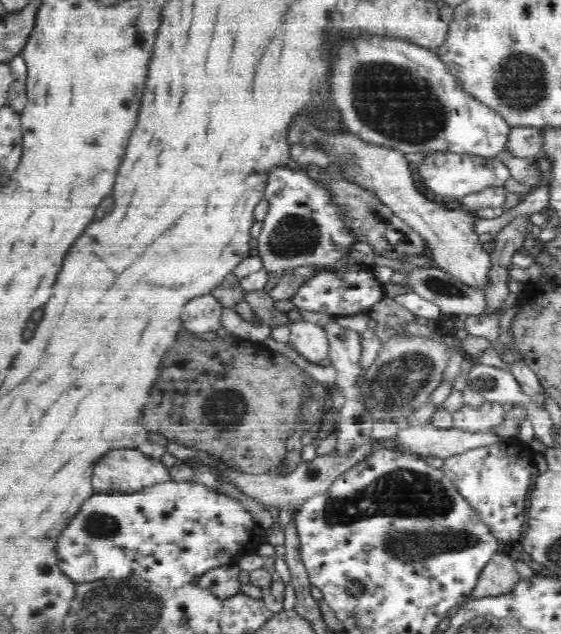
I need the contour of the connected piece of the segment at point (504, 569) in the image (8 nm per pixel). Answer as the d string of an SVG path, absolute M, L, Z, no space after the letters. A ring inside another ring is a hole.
M494 554L492 559L480 571L476 585L469 594L474 599L496 596L514 587L519 574L514 567L514 557Z

